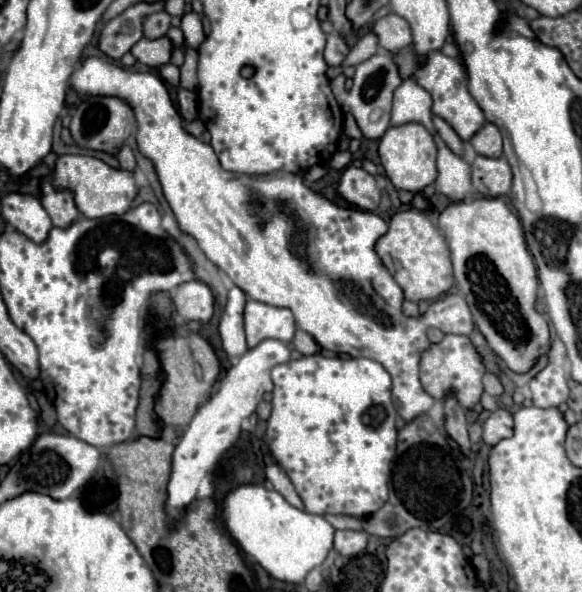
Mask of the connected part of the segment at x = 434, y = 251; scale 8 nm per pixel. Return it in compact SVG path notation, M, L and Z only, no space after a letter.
M404 210L394 214L390 230L376 242L376 252L398 286L404 290L406 300L436 300L438 296L450 292L456 284L446 238L424 212Z

